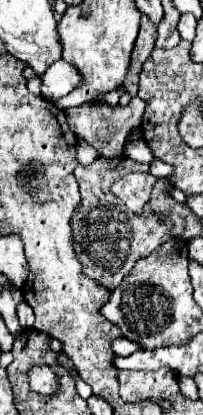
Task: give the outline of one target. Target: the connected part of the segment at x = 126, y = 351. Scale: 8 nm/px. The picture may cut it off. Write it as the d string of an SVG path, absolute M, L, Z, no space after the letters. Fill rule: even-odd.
M118 337L116 341L112 341L112 351L116 353L116 355L122 355L122 357L128 357L128 355L132 355L134 351L138 351L140 347L138 345L134 345L132 341L126 341L124 337Z

